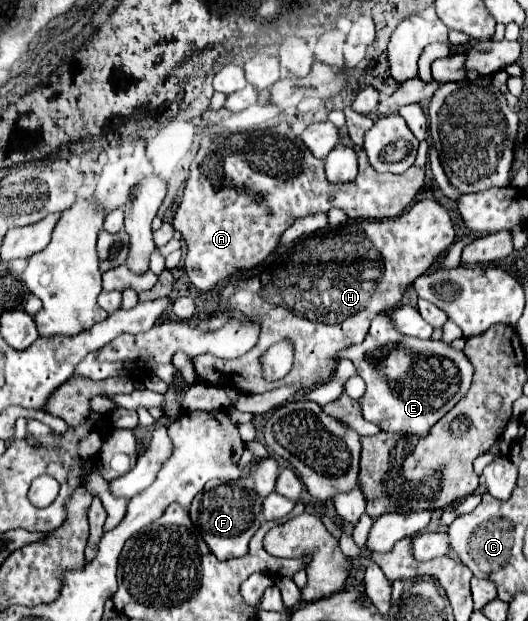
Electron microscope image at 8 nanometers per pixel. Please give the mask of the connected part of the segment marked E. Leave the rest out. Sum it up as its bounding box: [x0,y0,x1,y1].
[336,314,472,436]

